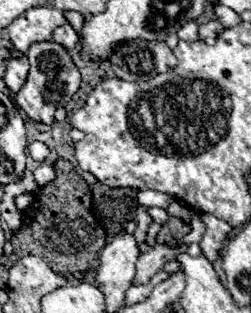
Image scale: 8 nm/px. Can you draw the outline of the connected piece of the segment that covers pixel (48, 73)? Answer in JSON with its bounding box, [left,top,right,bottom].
[16,41,80,125]

